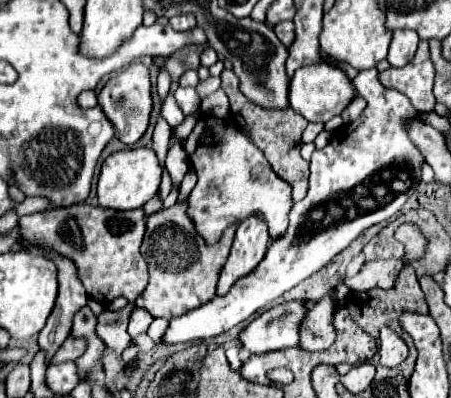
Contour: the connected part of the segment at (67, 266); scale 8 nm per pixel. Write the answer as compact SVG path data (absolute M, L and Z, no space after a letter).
M45 246L35 248L35 254L53 260L57 266L57 282L59 282L59 292L55 300L55 308L51 316L47 318L45 328L39 332L39 346L41 350L47 352L47 362L55 354L55 350L65 342L71 330L73 316L79 308L83 308L89 300L85 294L85 288L81 286L81 280L77 276L77 266L73 260L61 256L59 252L47 250Z

